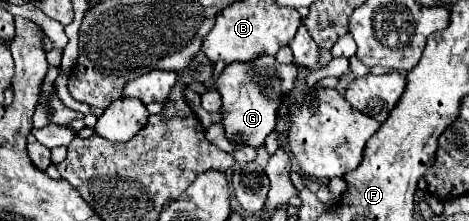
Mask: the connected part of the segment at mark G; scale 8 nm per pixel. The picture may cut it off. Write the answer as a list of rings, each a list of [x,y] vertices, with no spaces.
[[[262,55],[246,65],[226,65],[214,85],[214,89],[218,89],[222,95],[222,125],[226,129],[226,137],[236,141],[244,139],[244,143],[250,147],[260,147],[276,125],[276,109],[280,105],[280,97],[294,89],[296,73],[298,71],[294,65],[282,65],[270,55]]]

